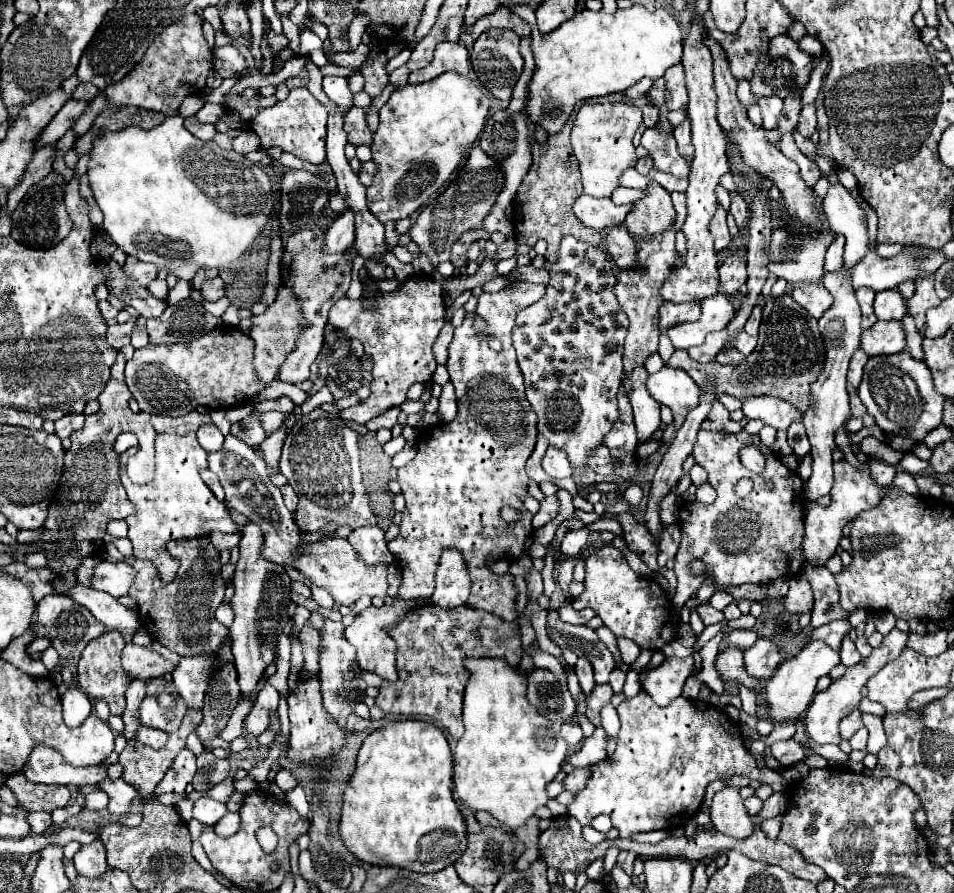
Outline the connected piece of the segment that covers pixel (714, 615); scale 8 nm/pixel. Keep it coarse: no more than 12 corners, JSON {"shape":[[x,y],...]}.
{"shape":[[709,601],[697,605],[705,625],[721,623],[723,611],[713,609]]}

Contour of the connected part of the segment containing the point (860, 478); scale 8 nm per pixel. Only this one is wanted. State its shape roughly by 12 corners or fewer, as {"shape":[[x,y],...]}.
{"shape":[[833,463],[831,505],[805,505],[803,553],[821,567],[841,529],[887,493],[859,467]]}

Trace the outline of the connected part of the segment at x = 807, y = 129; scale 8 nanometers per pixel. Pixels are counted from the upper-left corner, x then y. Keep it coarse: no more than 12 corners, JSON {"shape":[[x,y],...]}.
{"shape":[[803,105],[799,133],[811,137],[817,131],[815,105]]}

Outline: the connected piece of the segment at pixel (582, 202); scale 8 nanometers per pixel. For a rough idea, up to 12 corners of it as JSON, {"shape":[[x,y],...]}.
{"shape":[[581,195],[573,211],[583,225],[607,231],[623,225],[633,205]]}

